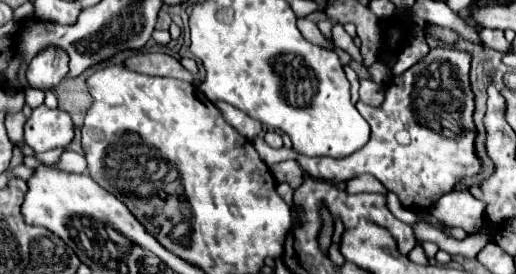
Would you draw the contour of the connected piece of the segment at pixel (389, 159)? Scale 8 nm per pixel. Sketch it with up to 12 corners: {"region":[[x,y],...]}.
{"region":[[432,49],[386,101],[356,103],[370,141],[344,159],[252,143],[306,175],[374,175],[430,209],[474,155],[470,55]]}

